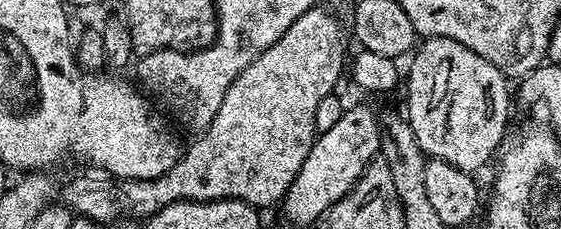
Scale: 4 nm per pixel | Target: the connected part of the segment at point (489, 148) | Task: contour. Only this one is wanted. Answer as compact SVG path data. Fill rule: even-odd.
M444 37L426 38L410 61L411 70L405 73L405 116L417 135L417 143L421 143L421 151L428 158L436 157L461 171L478 174L478 169L485 168L491 156L493 161L504 144L511 101L513 105L512 90L507 90L508 77L489 59L481 59L477 51Z

